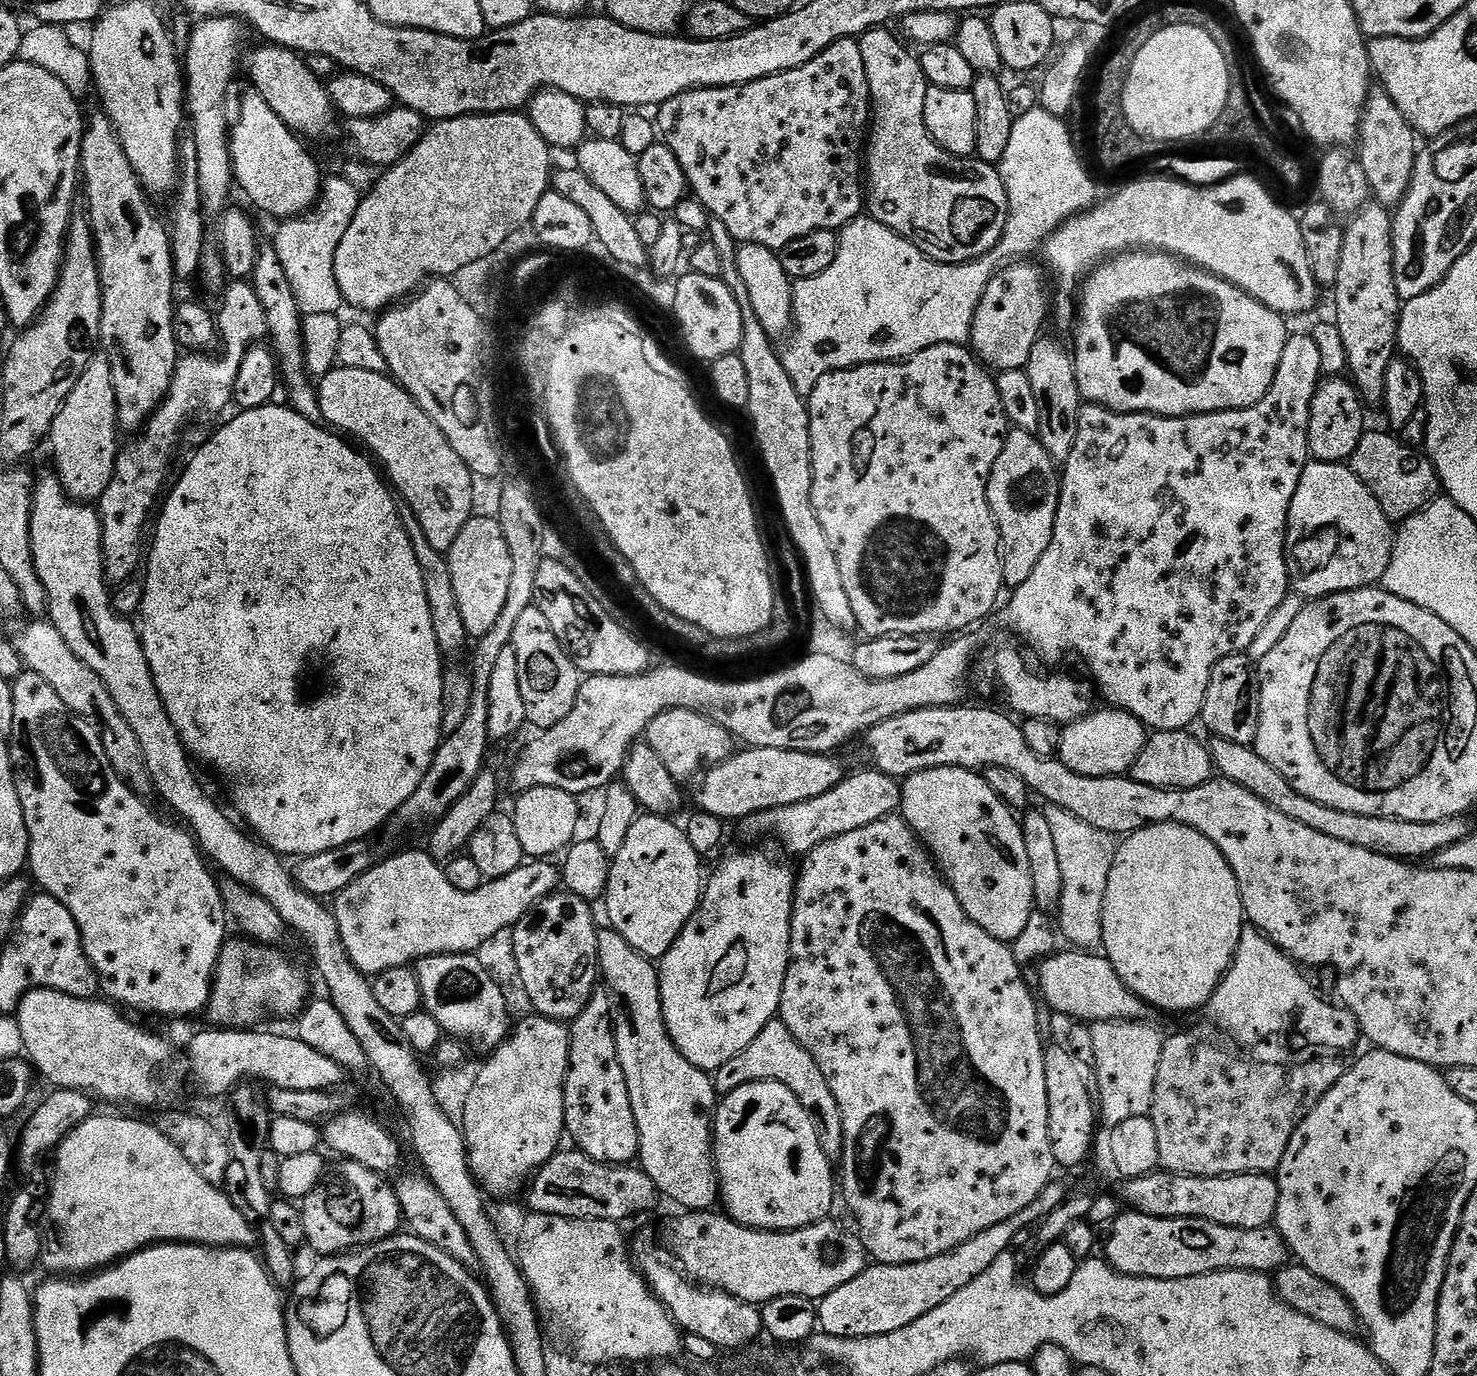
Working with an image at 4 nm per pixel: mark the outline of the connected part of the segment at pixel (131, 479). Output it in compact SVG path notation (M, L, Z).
M229 283L222 293L222 299L224 301L220 304L220 313L217 311L214 316L222 341L218 354L185 355L185 360L183 357L177 363L168 396L160 403L155 414L149 416L142 431L133 435L129 439L132 441L116 453L110 486L106 486L98 501L104 574L109 585L125 584L137 575L135 572L139 568L141 571L142 561L146 556L146 533L149 531L154 509L169 483L168 471L172 468L172 455L175 454L176 447L181 447L184 429L189 423L188 416L195 412L220 412L227 404L229 406L233 403L232 391L242 358L246 357L249 347L261 343L268 335L266 314L251 283Z

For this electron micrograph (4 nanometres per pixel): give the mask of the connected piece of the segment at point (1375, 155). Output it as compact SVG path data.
M1383 90L1376 91L1369 95L1364 117L1360 119L1358 155L1362 170L1366 170L1368 175L1373 197L1383 208L1395 210L1406 198L1412 181L1418 155L1418 133L1410 126L1410 122L1406 122L1402 110L1394 106L1390 94Z

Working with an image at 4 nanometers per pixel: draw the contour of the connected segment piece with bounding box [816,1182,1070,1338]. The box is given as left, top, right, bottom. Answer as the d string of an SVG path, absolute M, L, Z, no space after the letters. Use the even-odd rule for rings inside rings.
M1053 1182L1026 1206L1026 1210L1018 1210L1006 1222L998 1222L998 1226L990 1226L990 1230L982 1230L982 1234L974 1234L962 1246L954 1246L954 1250L946 1250L946 1254L938 1254L934 1258L926 1258L926 1262L910 1262L909 1264L877 1264L869 1263L868 1267L858 1274L858 1278L850 1278L838 1290L830 1290L820 1301L816 1310L818 1328L823 1335L834 1338L870 1338L882 1334L894 1334L894 1330L902 1330L902 1326L910 1326L910 1322L918 1322L922 1314L930 1314L946 1302L953 1294L958 1294L962 1286L974 1282L978 1274L984 1273L999 1256L1013 1247L1016 1235L1022 1231L1039 1225L1050 1214L1050 1210L1058 1210L1063 1200L1068 1199L1070 1188L1059 1182Z

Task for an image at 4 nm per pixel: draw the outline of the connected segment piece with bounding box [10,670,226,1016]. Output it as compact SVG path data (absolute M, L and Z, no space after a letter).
M25 670L12 681L12 689L14 690L14 730L10 737L10 751L12 767L16 773L18 798L22 802L22 814L26 818L28 831L26 868L29 873L32 871L31 879L33 881L36 879L44 887L41 889L47 895L58 898L58 902L62 902L62 906L66 906L66 910L74 914L74 922L78 922L86 958L94 966L96 977L100 979L100 992L109 1001L117 1005L125 1004L125 1006L120 1005L125 1009L133 1008L136 1012L149 1012L152 1016L196 1016L199 1012L201 1015L207 1009L209 998L212 997L212 978L216 975L216 963L226 939L224 933L226 913L220 897L217 877L212 877L213 869L204 853L200 851L195 836L188 831L187 827L163 820L154 809L148 808L149 801L145 797L136 795L128 787L126 781L114 770L114 766L110 766L110 758L106 758L106 750L102 750L102 742L94 726L90 726L82 718L69 712L66 702L58 698L56 691L46 683L46 678Z

